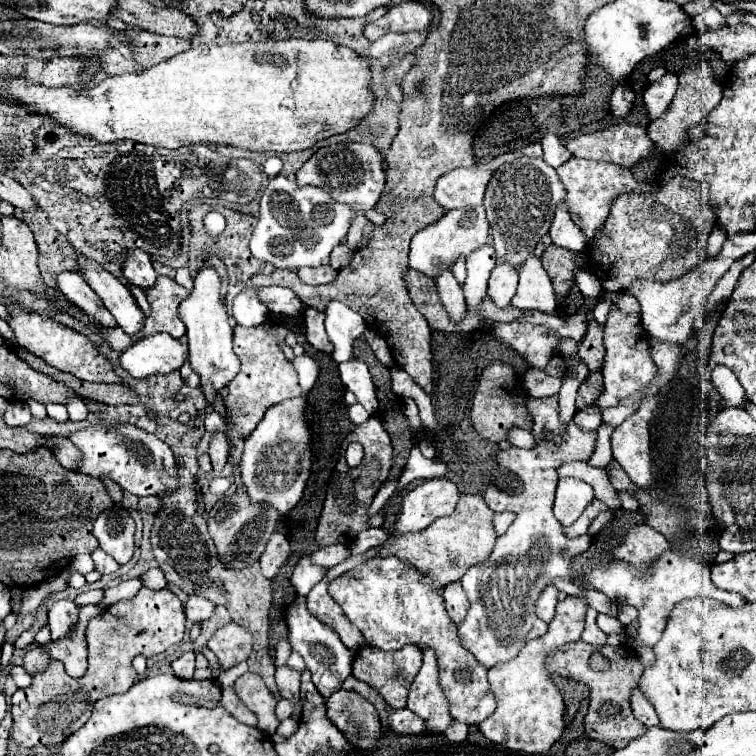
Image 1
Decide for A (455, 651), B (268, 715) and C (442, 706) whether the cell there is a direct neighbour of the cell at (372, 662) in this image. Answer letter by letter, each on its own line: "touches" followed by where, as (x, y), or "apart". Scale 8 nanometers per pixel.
A: touches (392, 649)
B: apart
C: touches (415, 675)

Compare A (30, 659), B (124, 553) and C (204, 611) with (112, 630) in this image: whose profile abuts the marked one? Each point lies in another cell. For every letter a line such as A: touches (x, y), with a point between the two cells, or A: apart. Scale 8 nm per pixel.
A: touches (44, 670)
B: apart
C: touches (184, 613)

